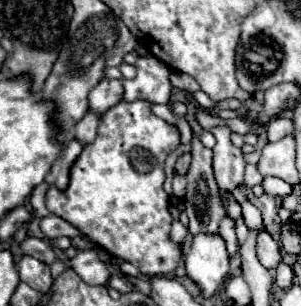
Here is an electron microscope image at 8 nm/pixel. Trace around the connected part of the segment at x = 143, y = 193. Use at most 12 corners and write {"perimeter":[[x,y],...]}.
{"perimeter":[[150,102],[112,106],[46,206],[146,276],[180,246],[162,190],[180,146]]}

